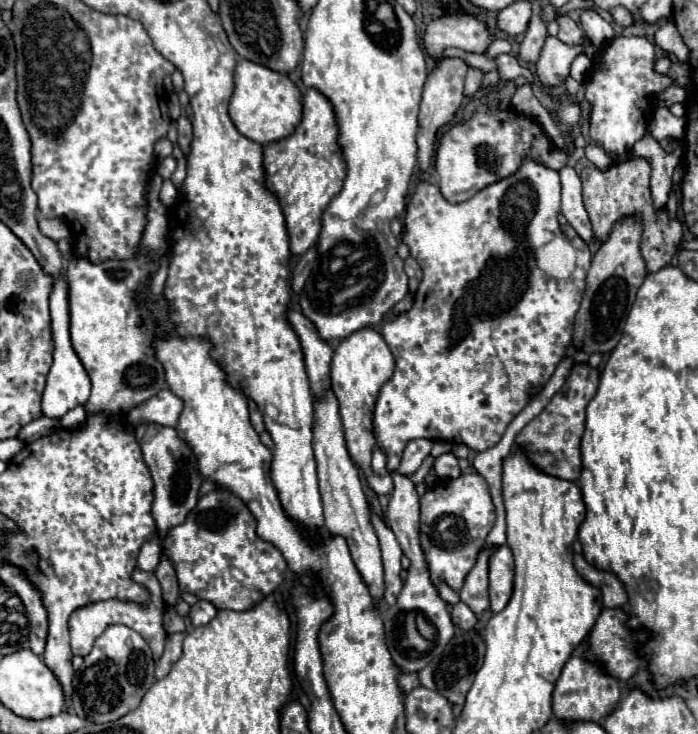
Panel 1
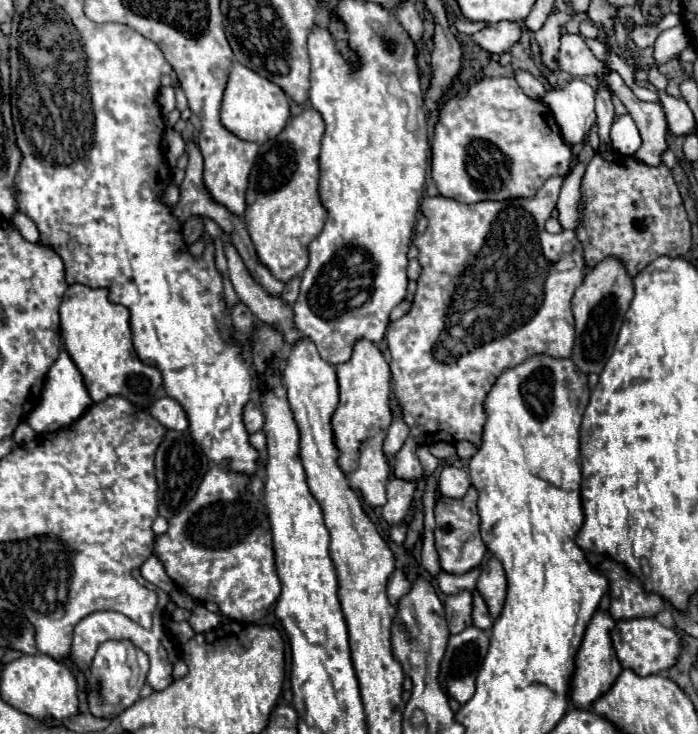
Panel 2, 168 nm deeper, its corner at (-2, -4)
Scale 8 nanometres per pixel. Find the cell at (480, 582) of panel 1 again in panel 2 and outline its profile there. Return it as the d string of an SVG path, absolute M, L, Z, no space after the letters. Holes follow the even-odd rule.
M475 590L473 592L473 612L471 612L471 620L473 620L473 626L481 628L481 630L491 630L493 626L493 618L483 602L483 598L479 596L479 592Z

